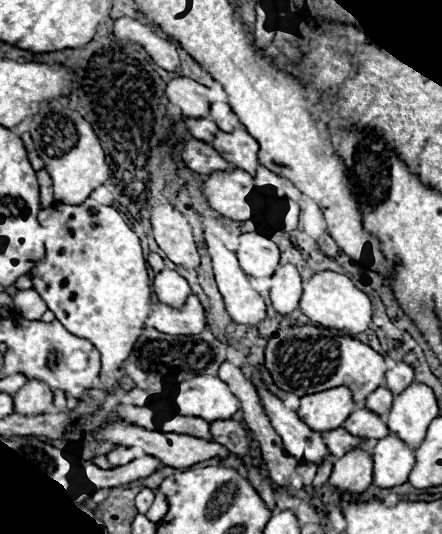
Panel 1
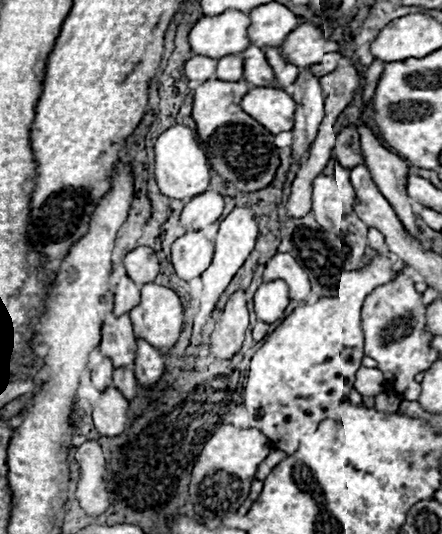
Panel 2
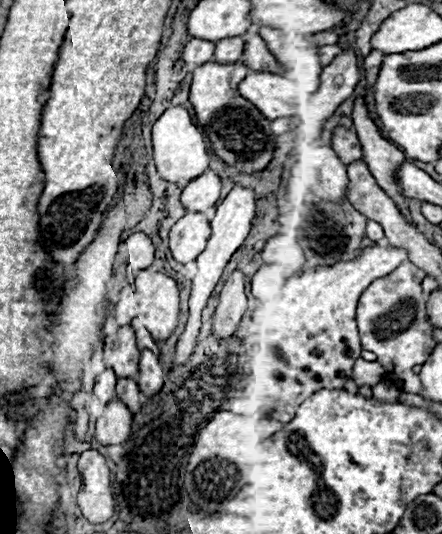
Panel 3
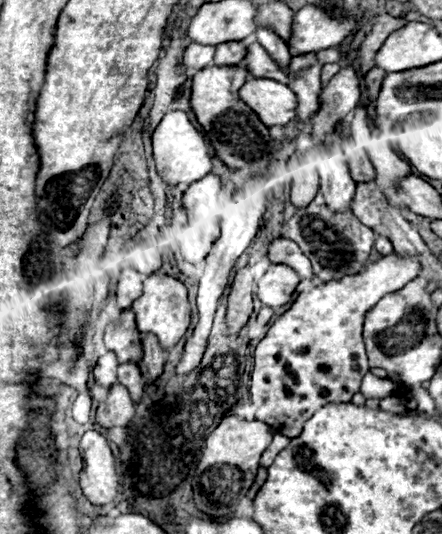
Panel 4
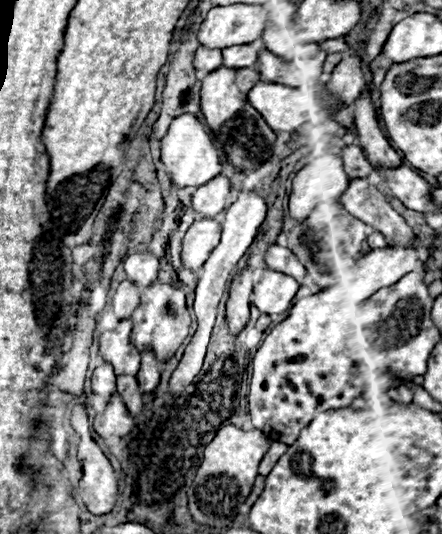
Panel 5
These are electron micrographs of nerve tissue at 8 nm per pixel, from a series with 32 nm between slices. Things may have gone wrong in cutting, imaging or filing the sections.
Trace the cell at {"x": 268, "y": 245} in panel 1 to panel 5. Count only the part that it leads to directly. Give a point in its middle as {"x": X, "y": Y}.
{"x": 205, "y": 235}

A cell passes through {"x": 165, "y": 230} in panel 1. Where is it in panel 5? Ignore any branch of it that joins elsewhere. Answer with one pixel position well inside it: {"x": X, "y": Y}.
{"x": 238, "y": 308}

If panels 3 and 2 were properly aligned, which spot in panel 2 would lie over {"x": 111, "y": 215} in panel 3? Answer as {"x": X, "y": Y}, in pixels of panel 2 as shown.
{"x": 109, "y": 208}

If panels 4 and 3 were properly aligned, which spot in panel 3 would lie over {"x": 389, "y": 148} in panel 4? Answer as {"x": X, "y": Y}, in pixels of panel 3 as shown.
{"x": 382, "y": 135}

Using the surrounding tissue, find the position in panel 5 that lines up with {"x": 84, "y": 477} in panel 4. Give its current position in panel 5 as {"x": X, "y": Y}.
{"x": 81, "y": 486}

